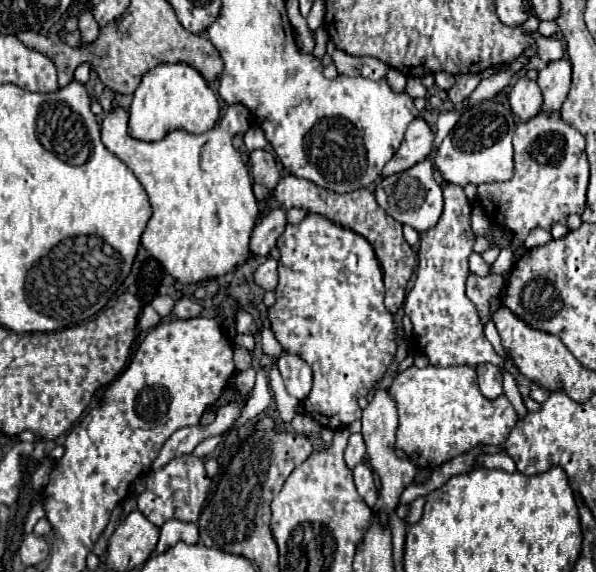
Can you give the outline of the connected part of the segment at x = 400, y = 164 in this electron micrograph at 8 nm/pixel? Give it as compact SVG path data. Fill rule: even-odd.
M416 118L408 126L400 148L396 150L392 160L384 166L382 176L386 178L386 176L398 174L398 172L404 172L404 170L412 168L414 164L422 162L432 150L432 140L434 140L434 134L428 128L428 124L422 118Z

